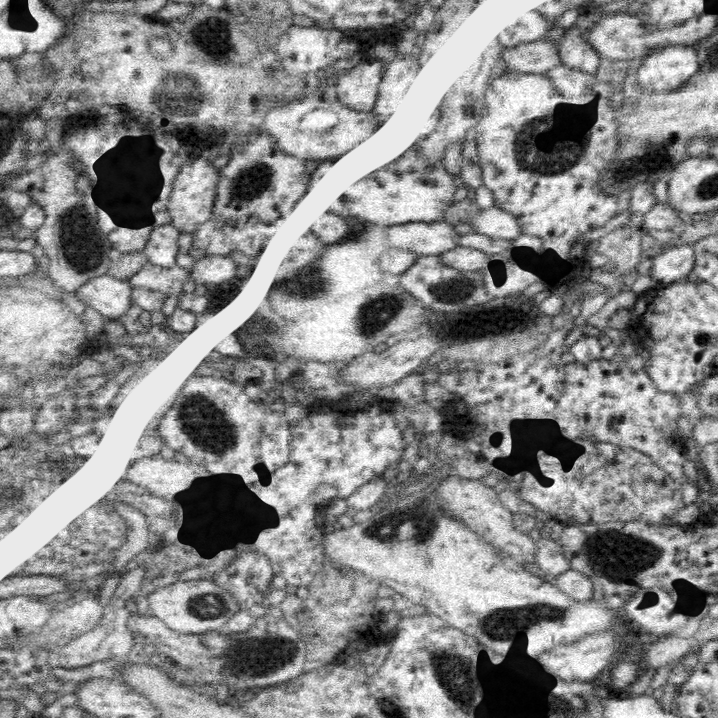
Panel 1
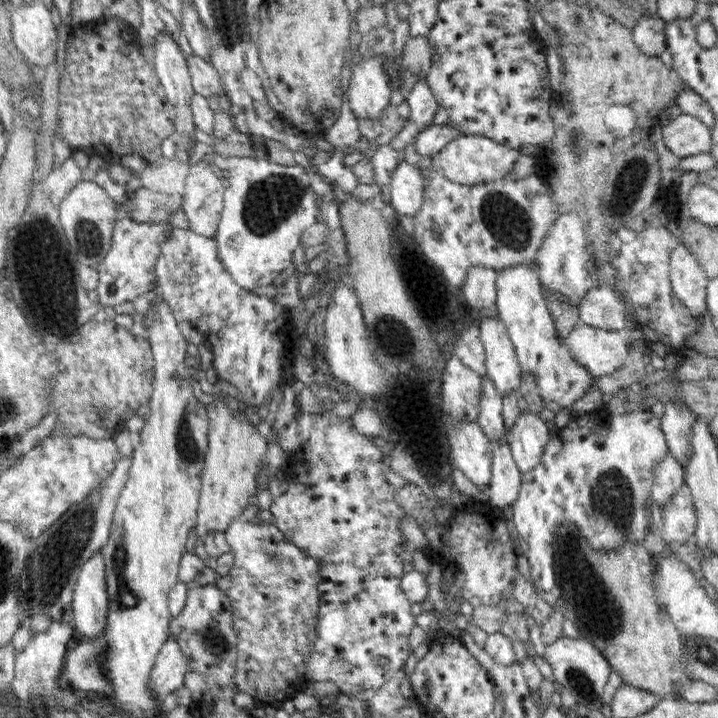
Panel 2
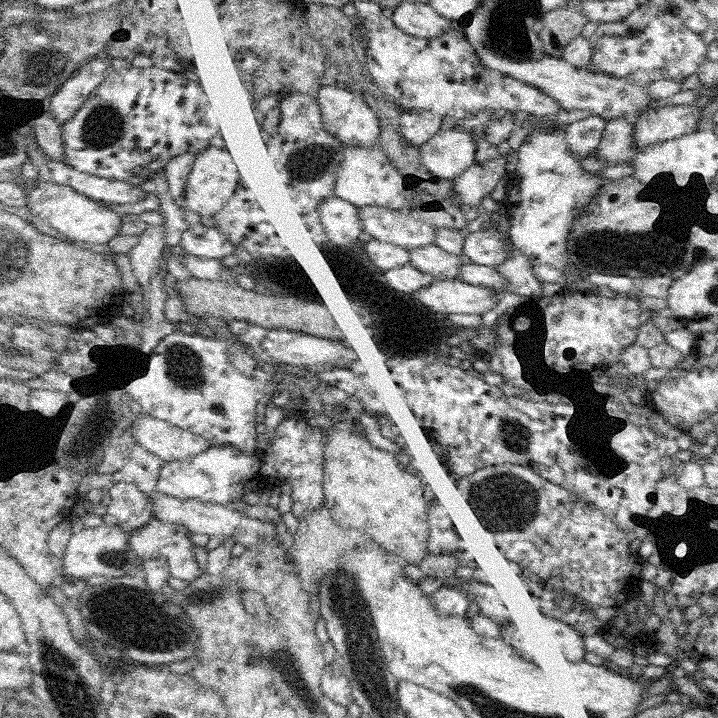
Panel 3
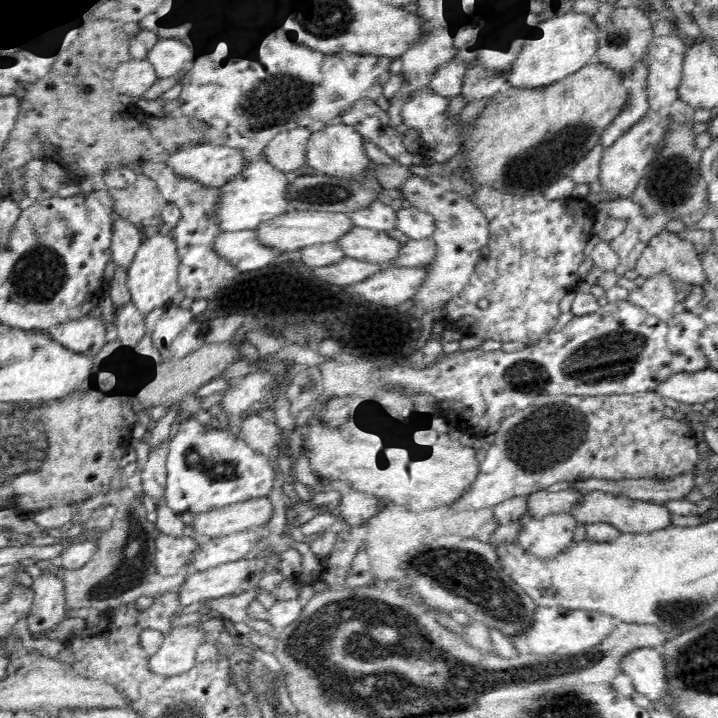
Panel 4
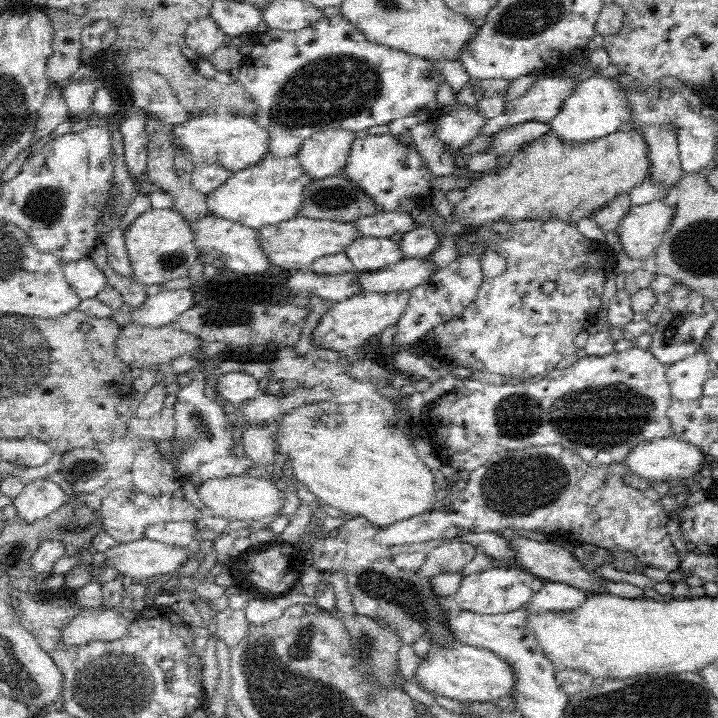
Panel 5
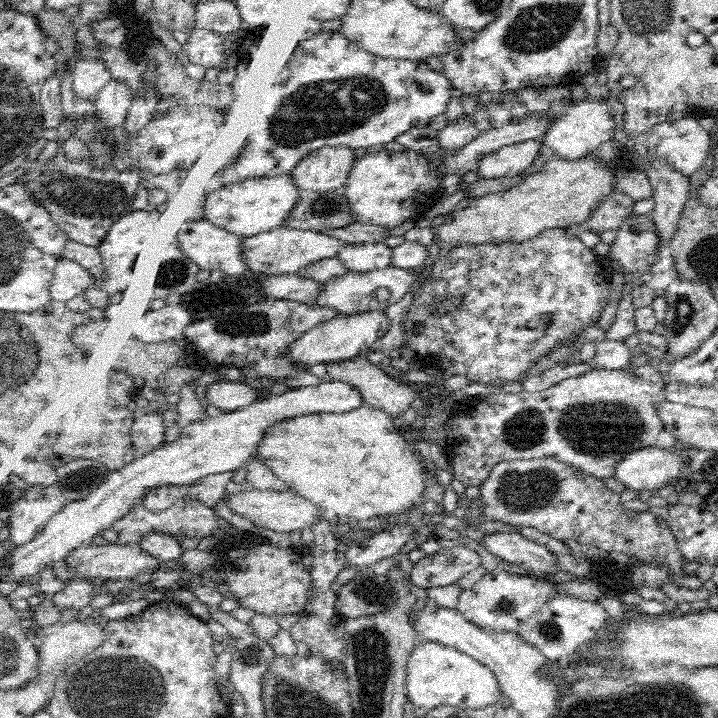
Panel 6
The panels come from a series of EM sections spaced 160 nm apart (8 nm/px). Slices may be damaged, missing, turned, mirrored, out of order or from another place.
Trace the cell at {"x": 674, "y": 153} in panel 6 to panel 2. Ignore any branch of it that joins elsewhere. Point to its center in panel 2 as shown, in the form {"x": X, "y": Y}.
{"x": 627, "y": 704}

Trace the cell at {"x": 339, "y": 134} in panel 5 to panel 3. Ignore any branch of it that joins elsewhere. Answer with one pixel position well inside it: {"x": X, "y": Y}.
{"x": 418, "y": 126}

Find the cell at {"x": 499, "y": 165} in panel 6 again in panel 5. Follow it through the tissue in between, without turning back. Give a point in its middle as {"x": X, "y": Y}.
{"x": 509, "y": 141}

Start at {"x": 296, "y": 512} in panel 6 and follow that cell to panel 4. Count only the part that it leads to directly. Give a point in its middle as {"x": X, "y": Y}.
{"x": 213, "y": 523}

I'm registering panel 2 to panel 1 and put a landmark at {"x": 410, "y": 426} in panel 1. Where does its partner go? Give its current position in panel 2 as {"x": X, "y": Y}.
{"x": 297, "y": 420}

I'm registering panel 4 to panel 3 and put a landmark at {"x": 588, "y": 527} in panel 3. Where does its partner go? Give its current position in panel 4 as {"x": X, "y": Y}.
{"x": 629, "y": 407}

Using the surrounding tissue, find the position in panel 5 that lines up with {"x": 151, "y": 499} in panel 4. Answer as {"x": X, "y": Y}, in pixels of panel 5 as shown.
{"x": 140, "y": 446}

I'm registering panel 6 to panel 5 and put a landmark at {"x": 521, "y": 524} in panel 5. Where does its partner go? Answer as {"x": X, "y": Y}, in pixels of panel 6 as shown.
{"x": 526, "y": 528}

